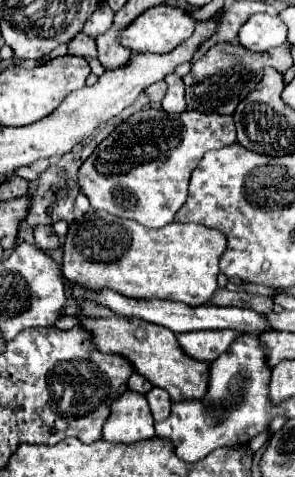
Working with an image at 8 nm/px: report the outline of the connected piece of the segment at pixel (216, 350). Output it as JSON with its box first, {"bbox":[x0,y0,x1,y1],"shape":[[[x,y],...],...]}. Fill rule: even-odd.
{"bbox":[177,331,241,363],"shape":[[[191,331],[191,333],[181,333],[177,335],[177,341],[181,343],[181,349],[191,357],[191,359],[201,359],[205,363],[211,363],[217,359],[231,343],[235,337],[241,333],[237,331]]]}

